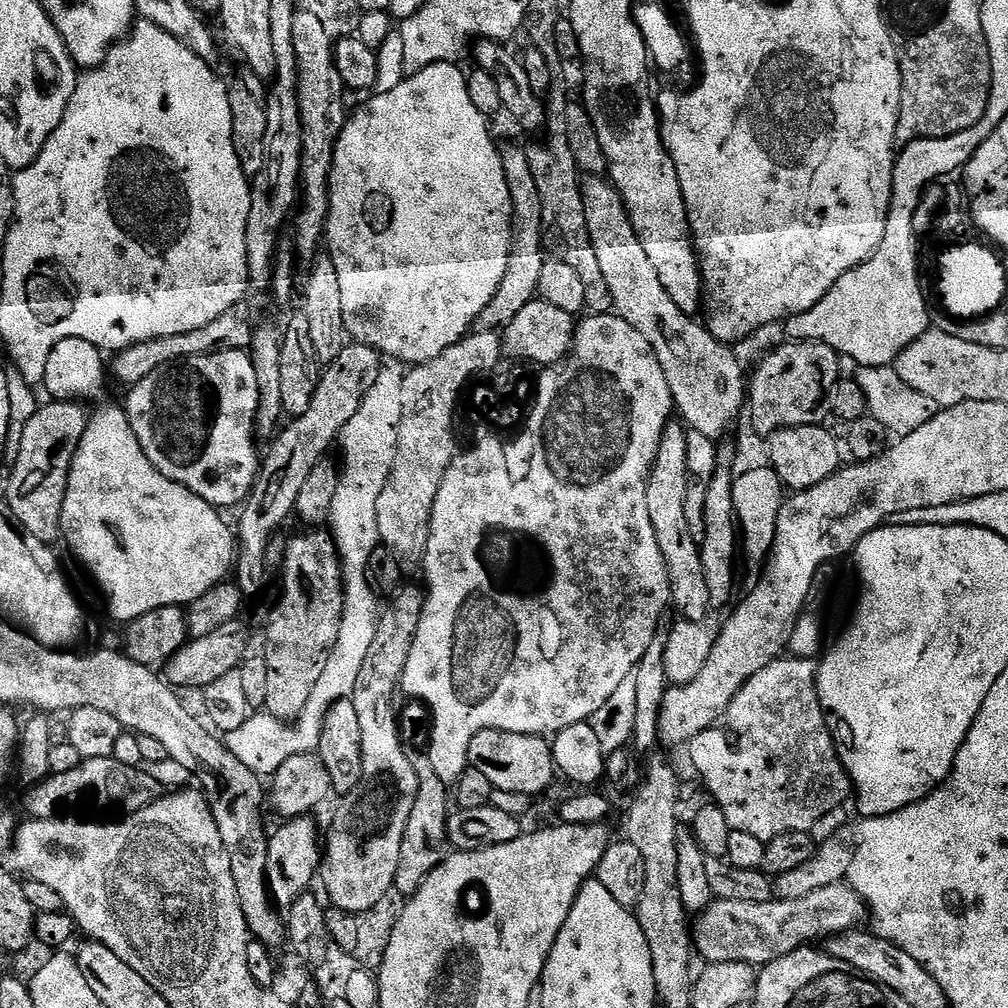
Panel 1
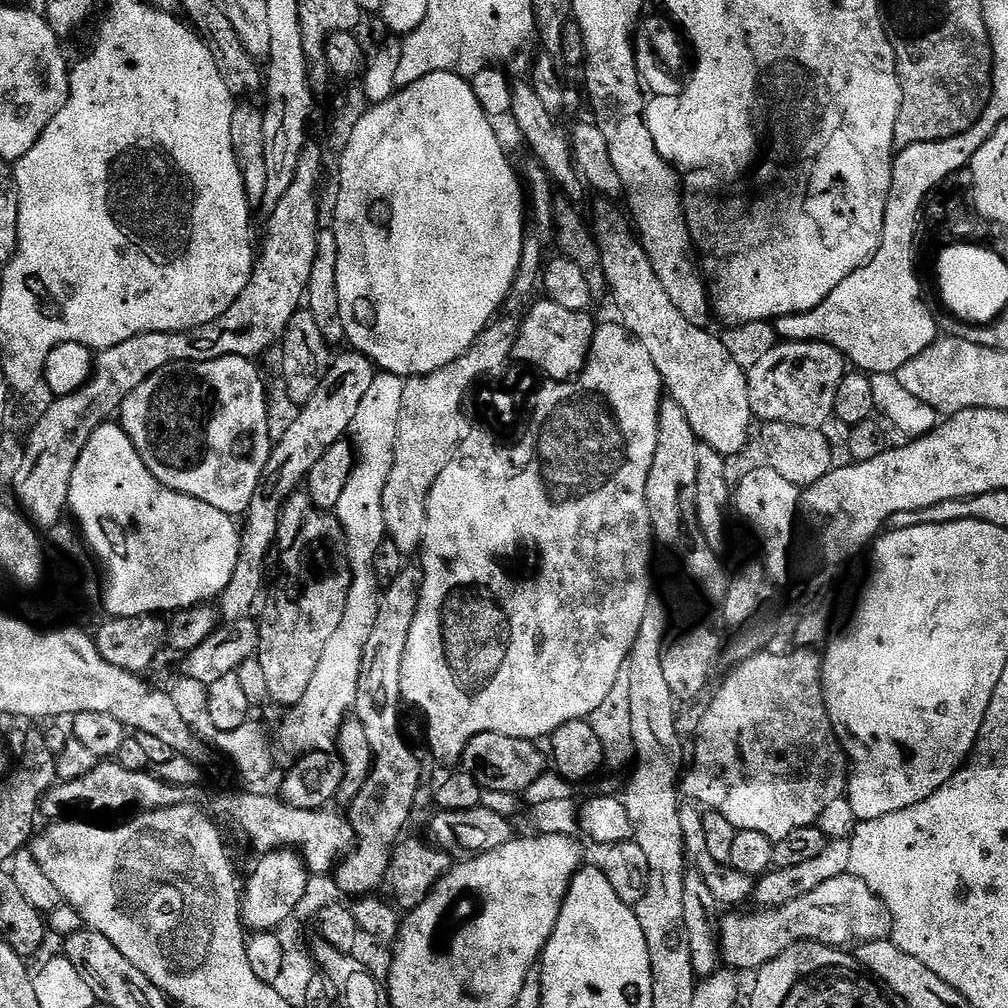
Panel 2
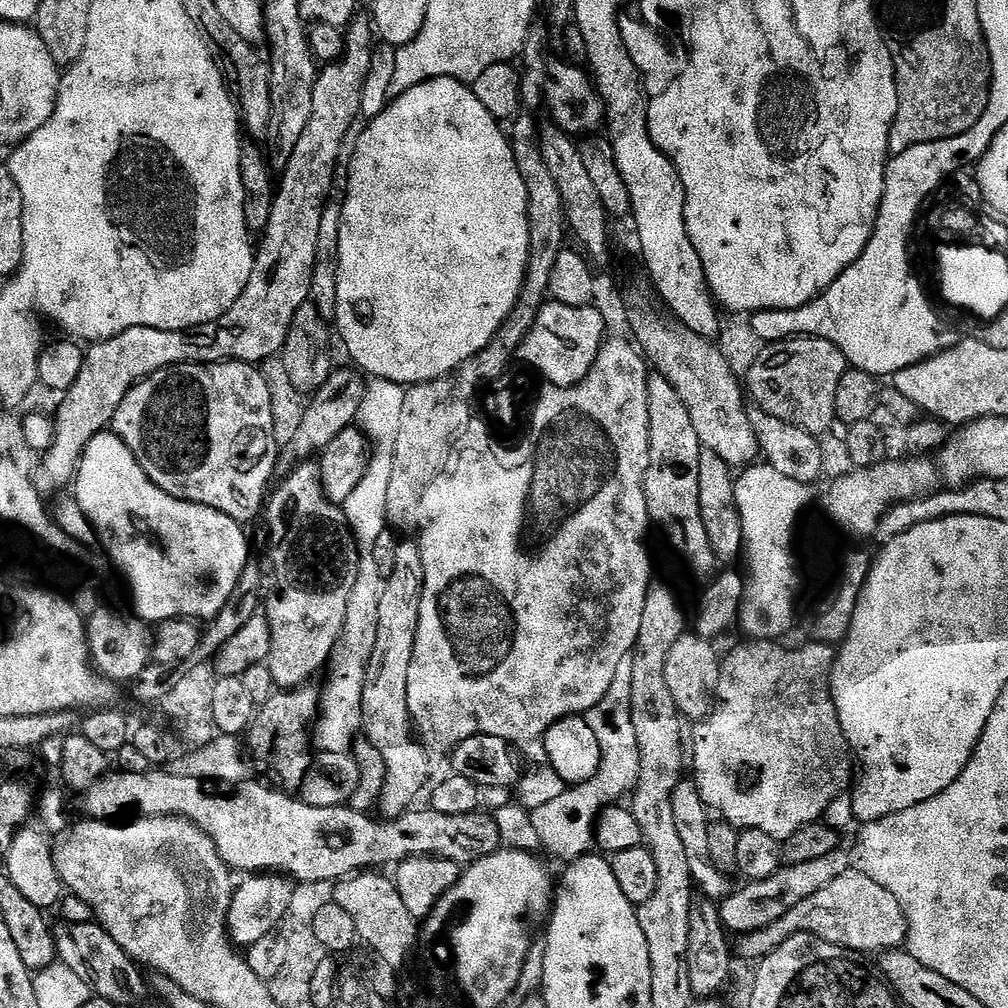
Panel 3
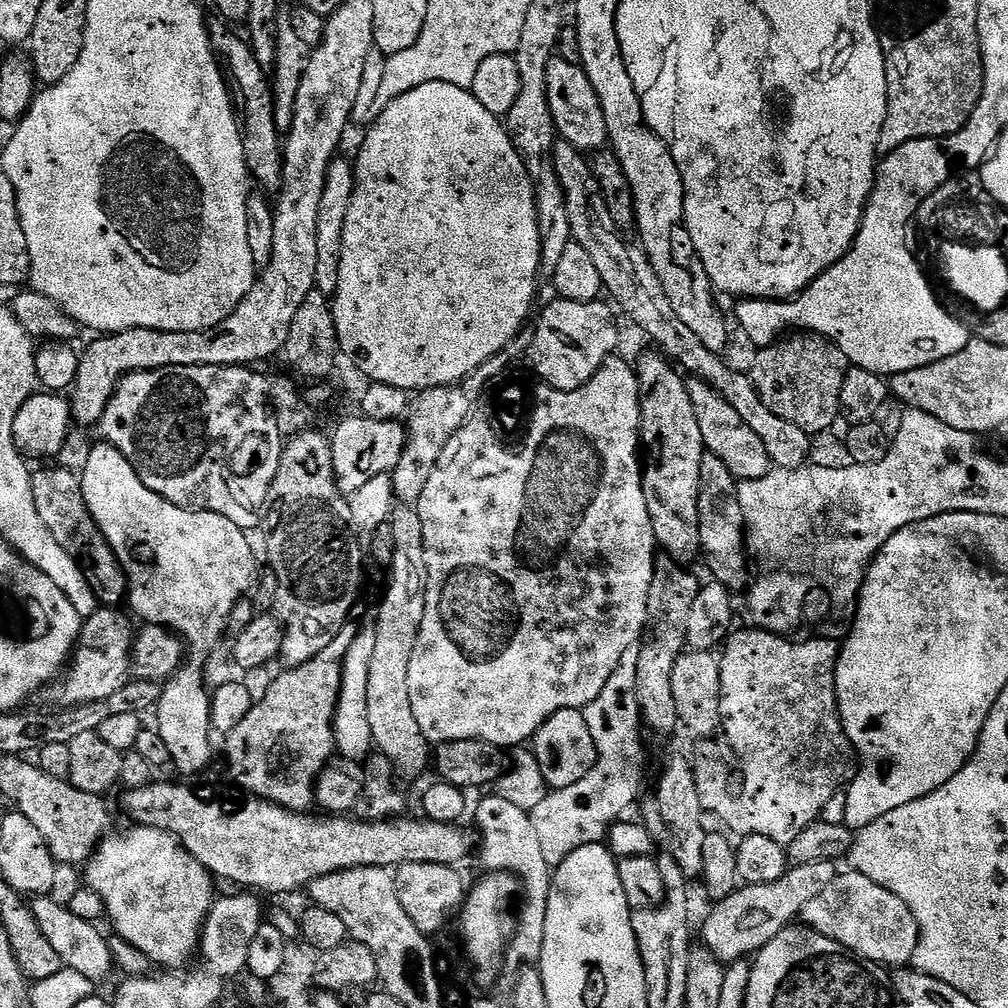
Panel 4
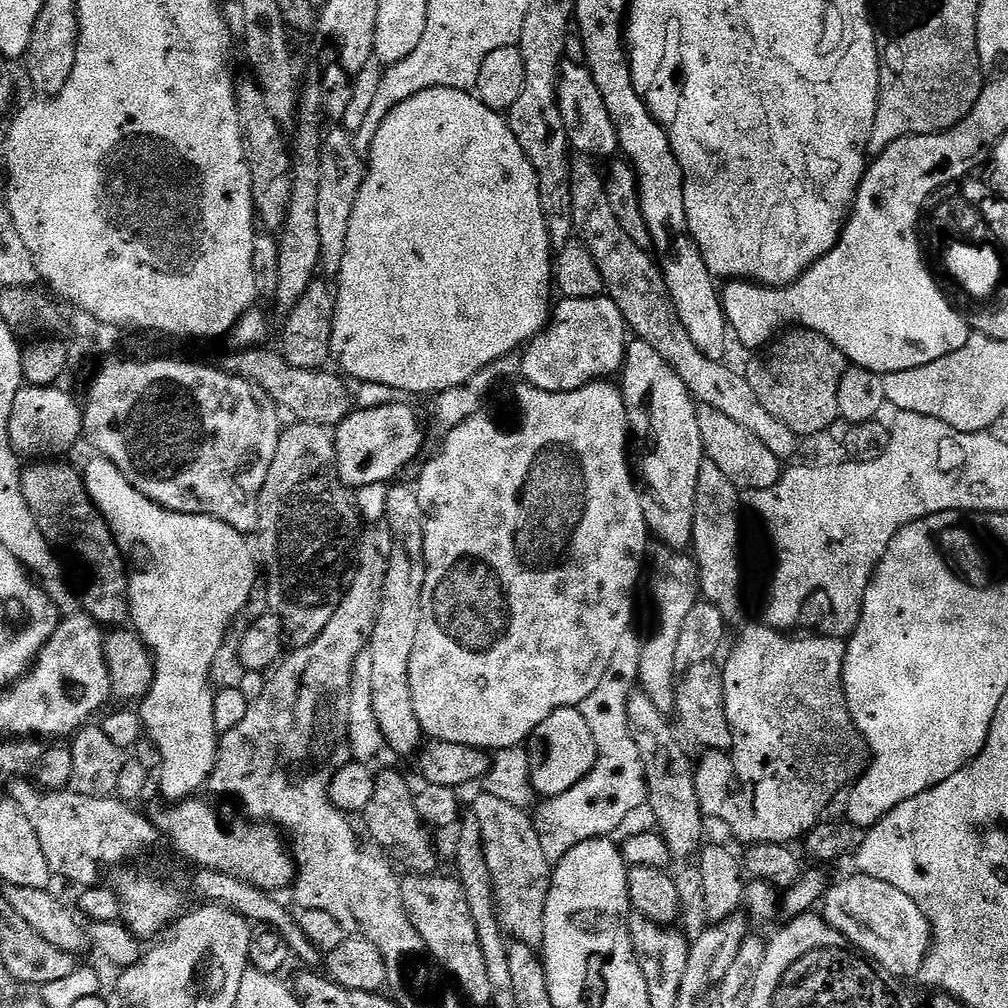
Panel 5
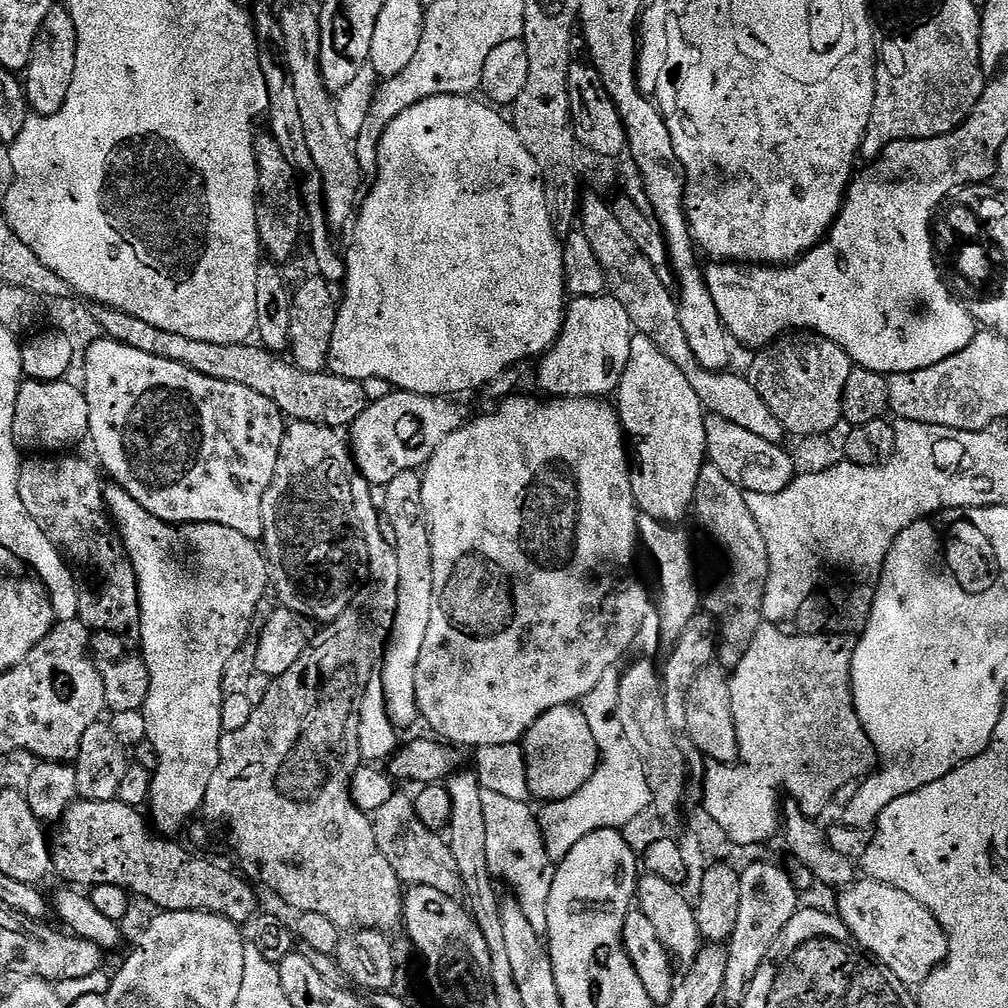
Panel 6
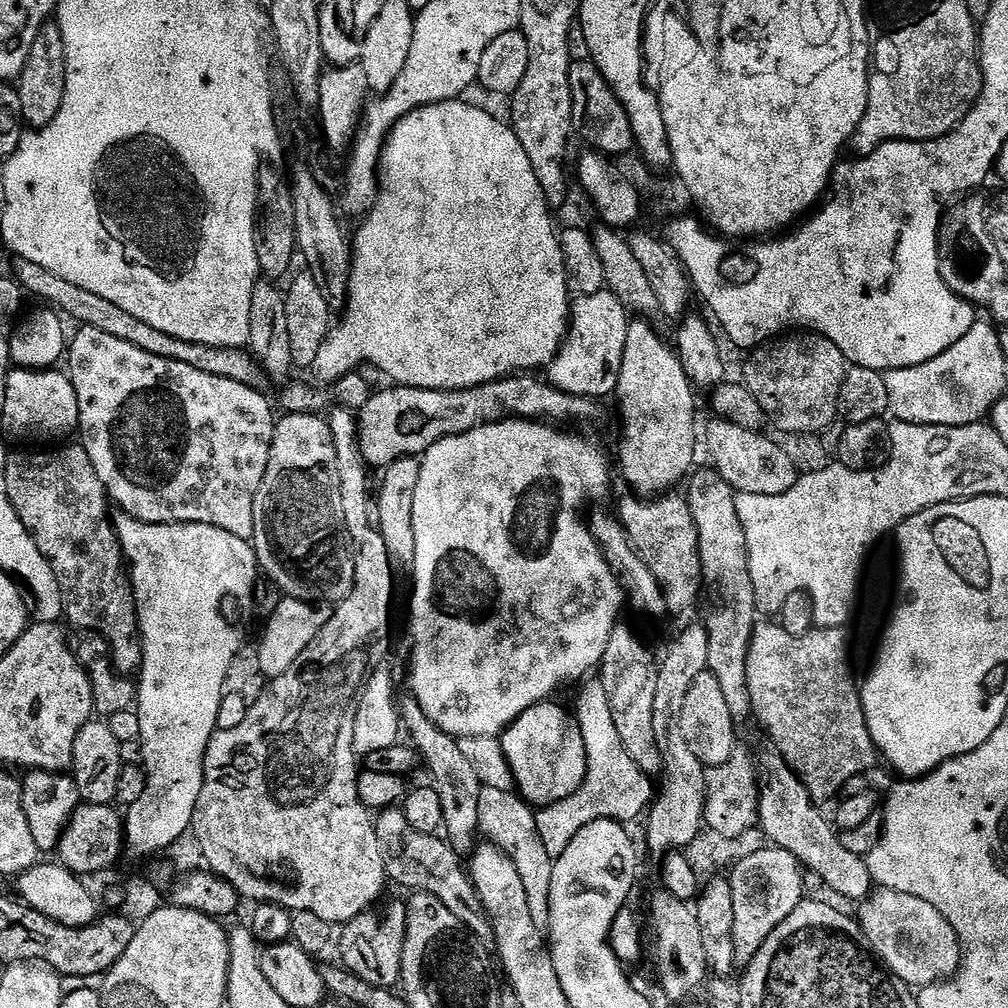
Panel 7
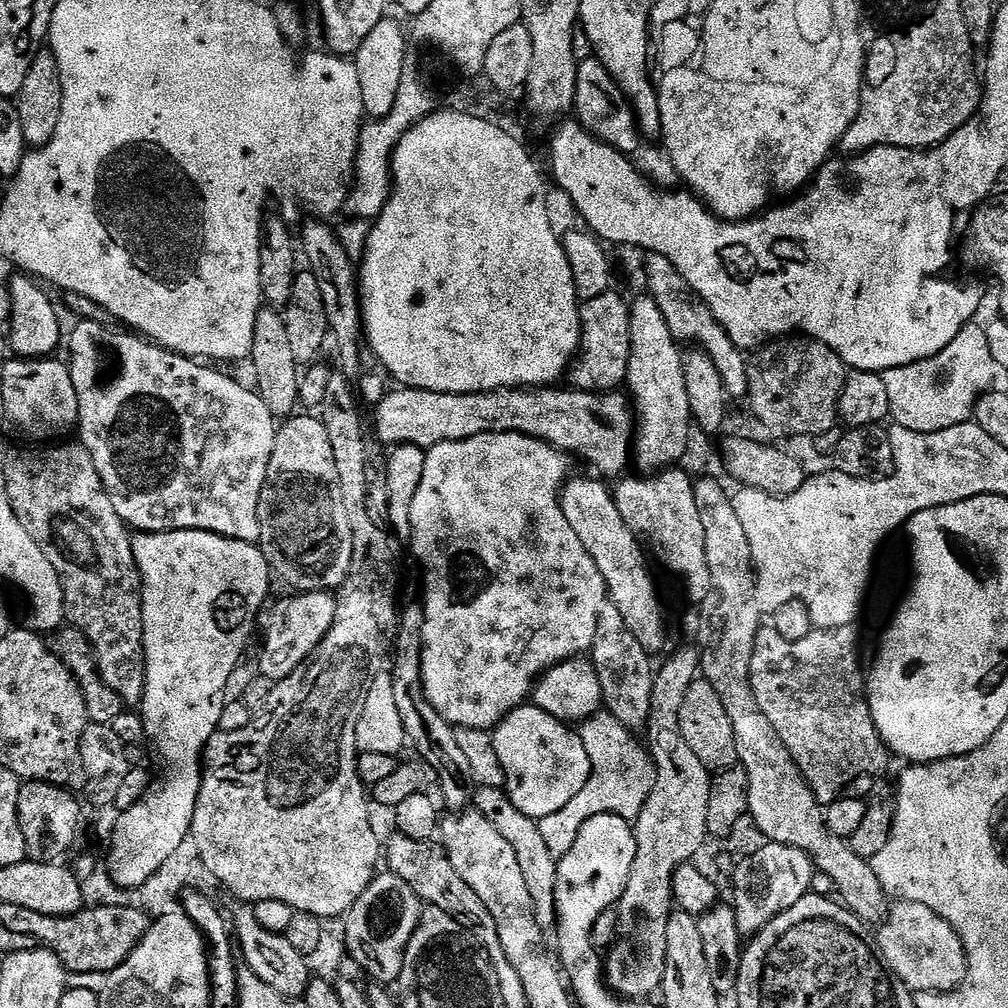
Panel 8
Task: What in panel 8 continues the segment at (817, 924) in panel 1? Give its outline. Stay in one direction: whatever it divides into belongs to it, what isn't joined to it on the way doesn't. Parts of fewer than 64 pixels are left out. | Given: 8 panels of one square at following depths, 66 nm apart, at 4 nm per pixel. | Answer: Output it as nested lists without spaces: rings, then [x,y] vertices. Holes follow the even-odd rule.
[[[909,900],[893,903],[878,929],[878,952],[883,963],[913,993],[953,992],[966,978],[968,959],[960,935],[930,906]]]

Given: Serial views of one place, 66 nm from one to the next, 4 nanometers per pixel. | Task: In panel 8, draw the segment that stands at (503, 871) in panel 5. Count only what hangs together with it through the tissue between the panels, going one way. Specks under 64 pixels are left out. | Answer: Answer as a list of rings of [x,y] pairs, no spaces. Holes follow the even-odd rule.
[[[477,787],[474,801],[475,811],[480,812],[498,829],[498,834],[514,846],[514,854],[518,854],[518,866],[526,877],[526,887],[530,890],[530,902],[534,902],[534,918],[538,918],[538,926],[545,932],[551,933],[556,926],[556,866],[557,857],[550,854],[546,841],[542,838],[539,823],[532,820],[514,802],[510,802],[504,788]]]

